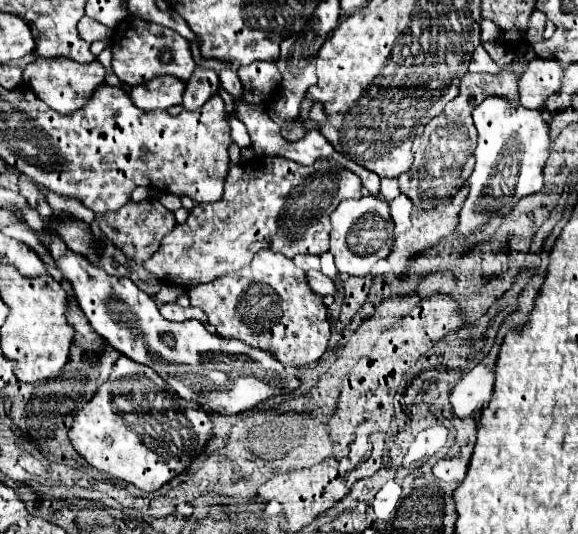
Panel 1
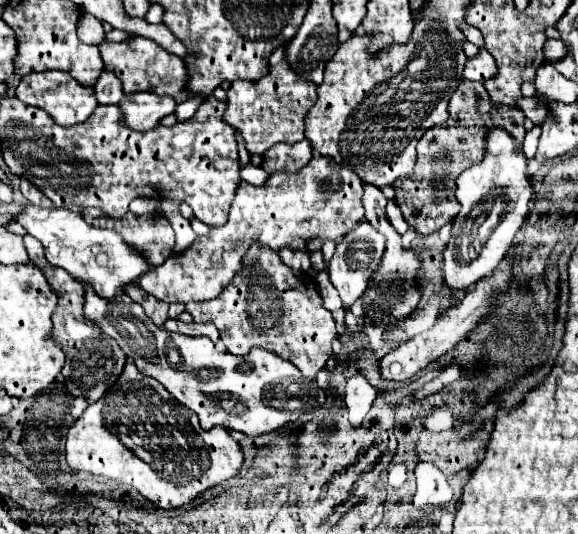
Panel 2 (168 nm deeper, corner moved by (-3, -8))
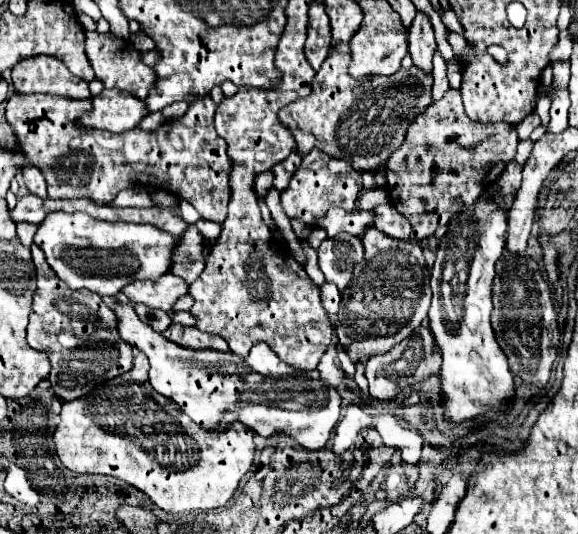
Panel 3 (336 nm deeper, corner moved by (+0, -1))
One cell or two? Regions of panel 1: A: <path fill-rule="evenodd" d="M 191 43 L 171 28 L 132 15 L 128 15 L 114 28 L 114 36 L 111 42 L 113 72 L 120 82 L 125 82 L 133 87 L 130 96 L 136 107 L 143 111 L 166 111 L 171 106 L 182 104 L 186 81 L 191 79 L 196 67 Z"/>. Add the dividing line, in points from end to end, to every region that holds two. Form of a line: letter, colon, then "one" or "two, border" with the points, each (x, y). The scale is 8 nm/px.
A: two, border (185, 81), (174, 75), (163, 74), (133, 87)

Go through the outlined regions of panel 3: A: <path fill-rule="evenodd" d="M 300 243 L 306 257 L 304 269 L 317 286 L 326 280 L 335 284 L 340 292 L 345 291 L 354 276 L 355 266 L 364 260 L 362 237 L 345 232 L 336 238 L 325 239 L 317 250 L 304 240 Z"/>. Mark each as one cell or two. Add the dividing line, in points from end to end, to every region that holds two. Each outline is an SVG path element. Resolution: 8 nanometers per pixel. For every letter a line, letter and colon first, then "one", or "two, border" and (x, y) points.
A: two, border (316, 250), (318, 257), (317, 266), (325, 279)

